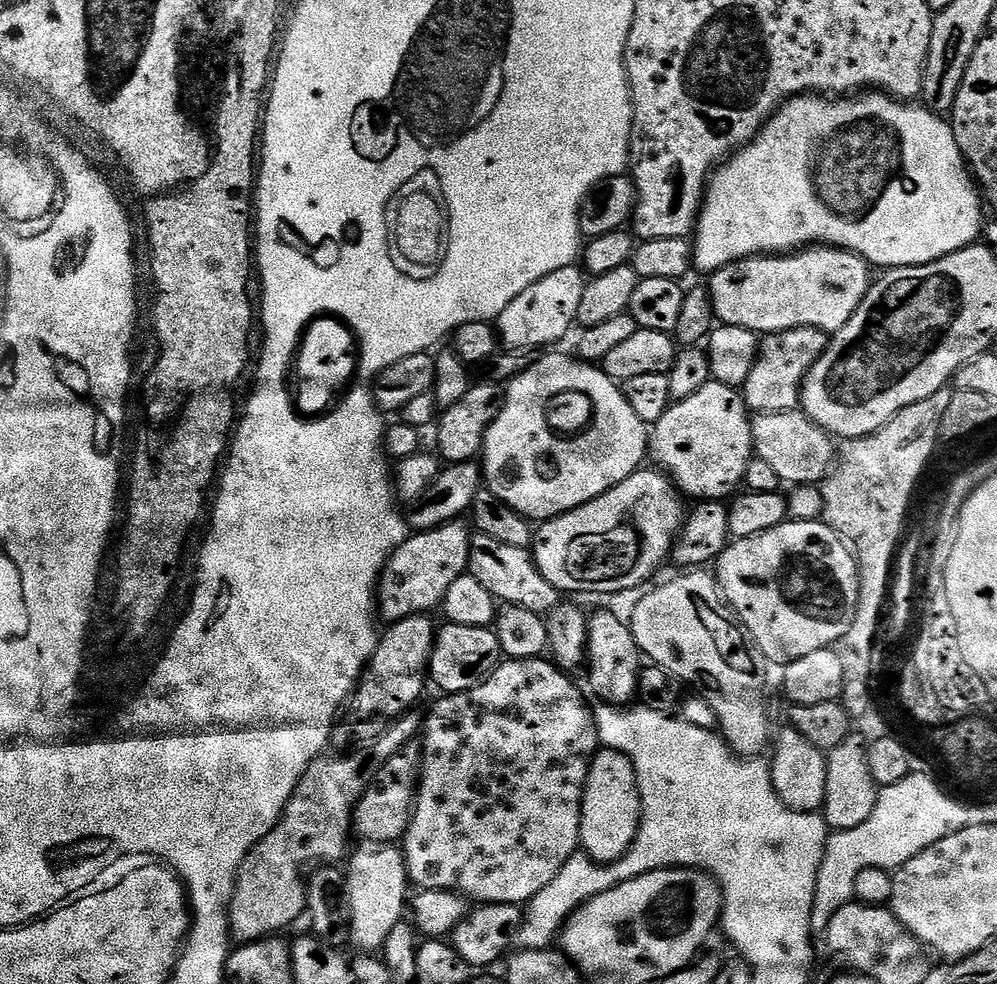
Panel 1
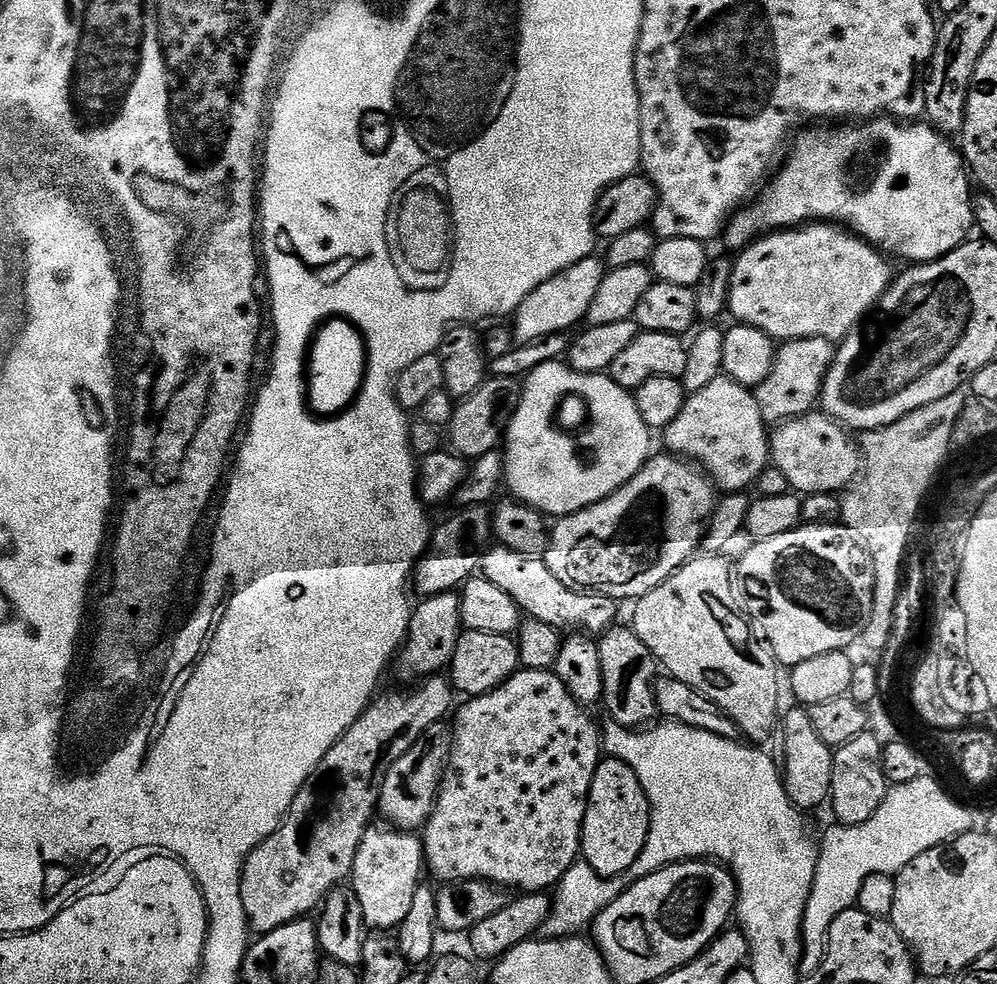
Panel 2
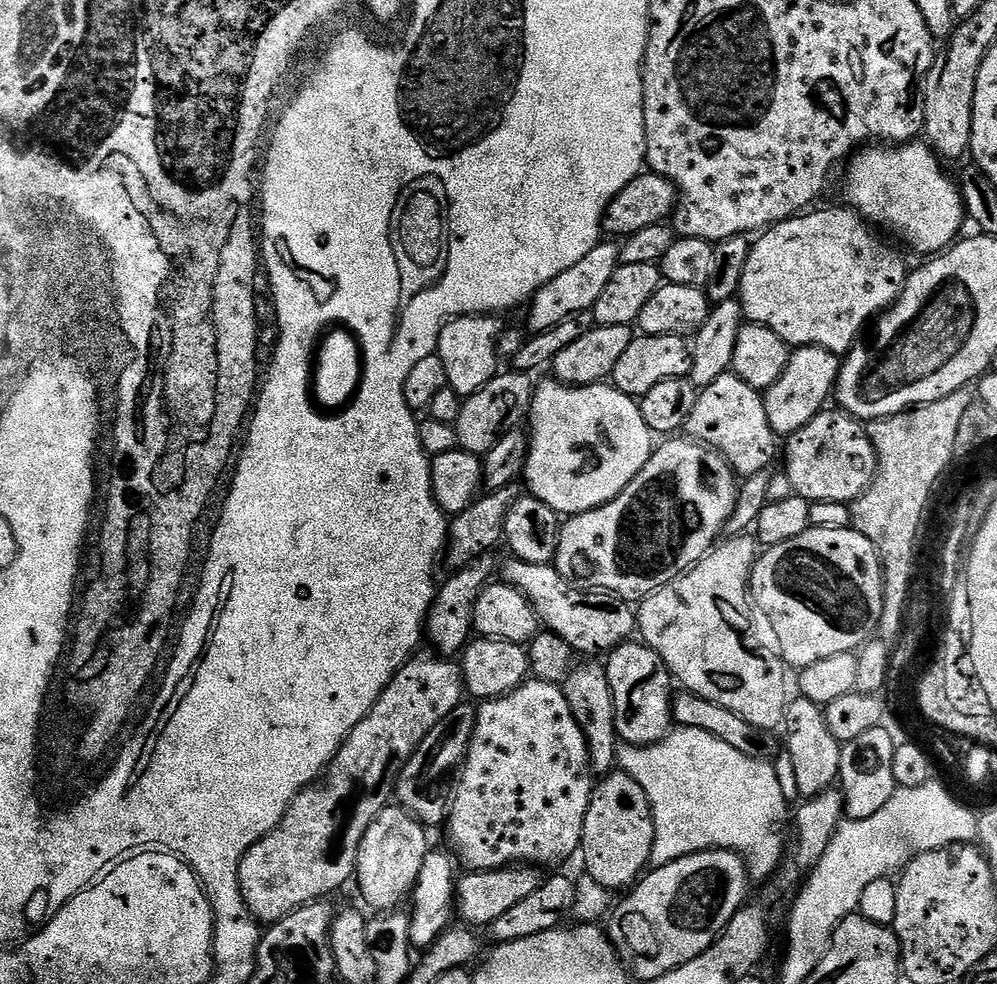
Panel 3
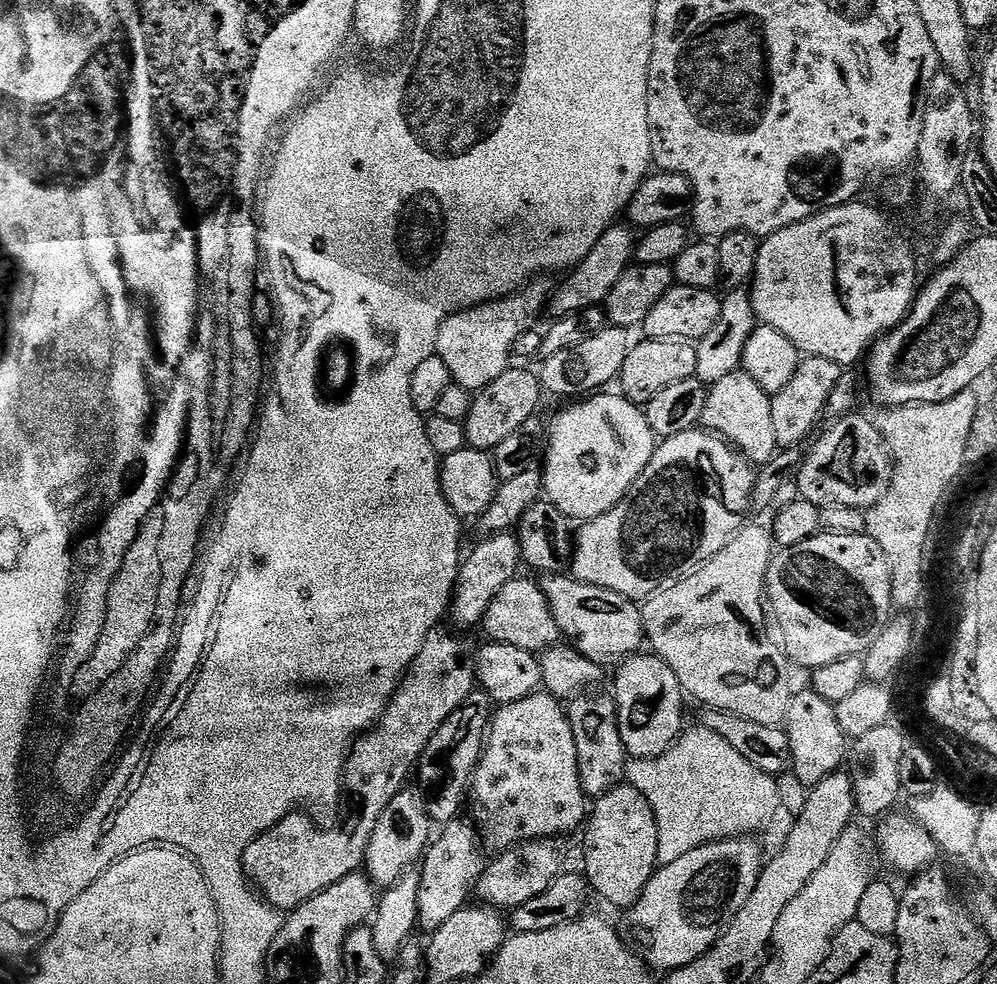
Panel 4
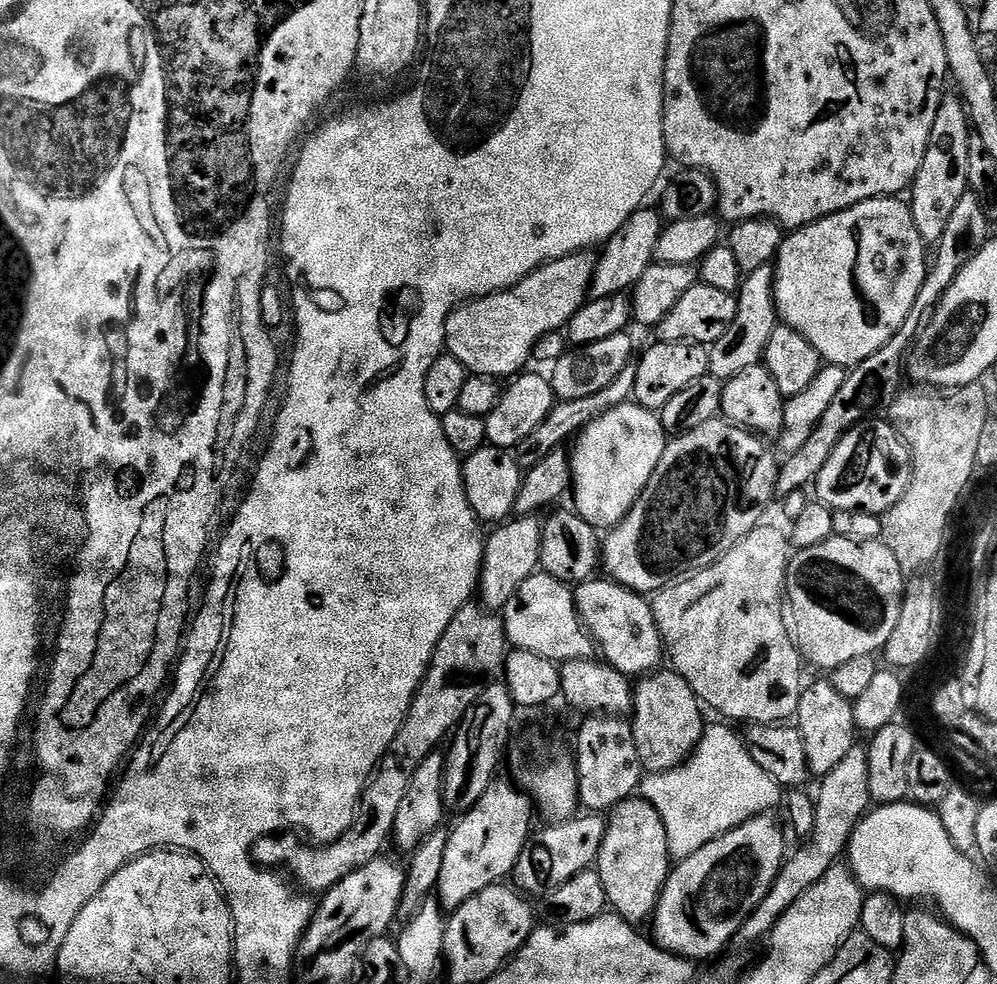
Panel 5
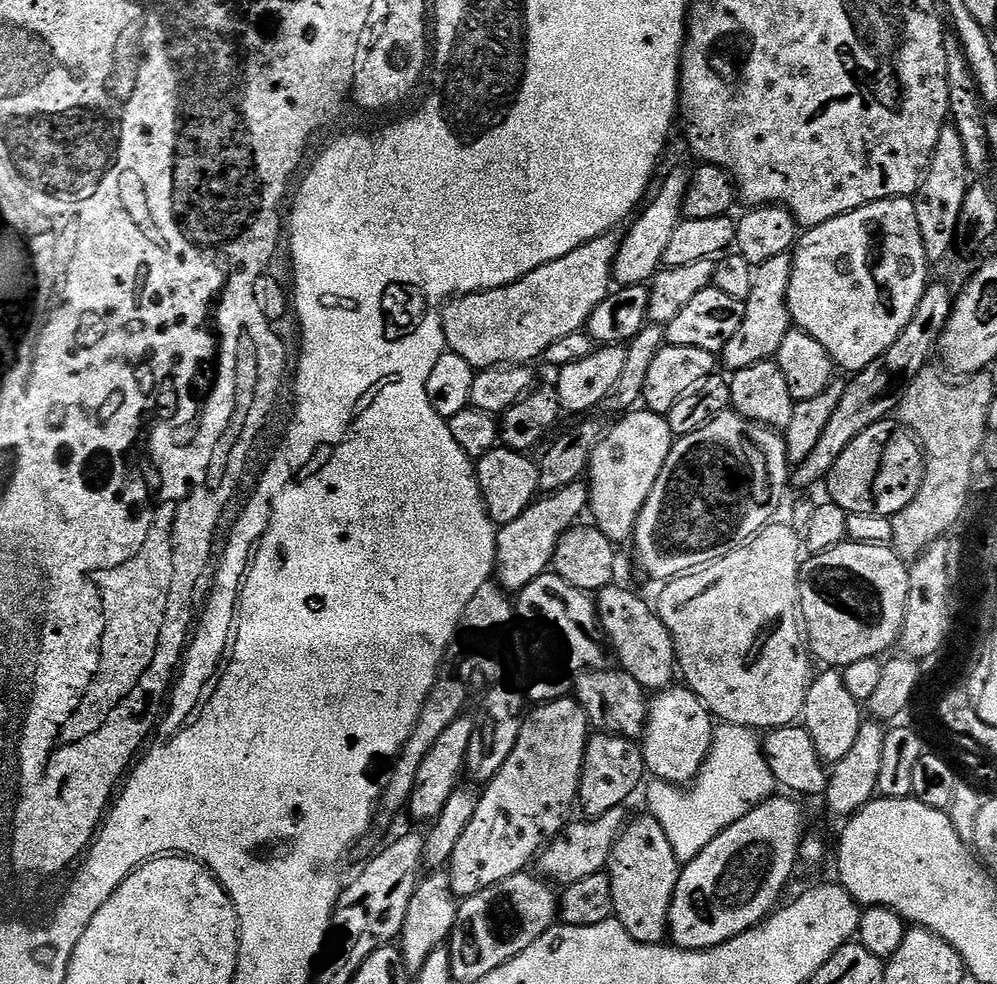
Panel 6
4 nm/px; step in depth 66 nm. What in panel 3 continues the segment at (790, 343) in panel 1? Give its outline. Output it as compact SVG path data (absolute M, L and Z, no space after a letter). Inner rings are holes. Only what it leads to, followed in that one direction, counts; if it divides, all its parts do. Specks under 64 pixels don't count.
M818 346L796 348L789 355L788 365L782 372L782 378L763 393L766 418L770 418L772 433L776 437L793 436L818 413L825 411L827 404L824 403L833 395L836 379L840 377L841 363L841 357L837 353Z

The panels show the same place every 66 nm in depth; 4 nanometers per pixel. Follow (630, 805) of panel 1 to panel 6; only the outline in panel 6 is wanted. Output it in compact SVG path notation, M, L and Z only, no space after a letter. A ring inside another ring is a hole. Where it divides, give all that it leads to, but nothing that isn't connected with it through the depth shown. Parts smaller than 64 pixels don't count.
M650 814L643 815L627 821L624 831L616 839L606 873L613 891L614 919L638 942L663 945L670 932L672 899L680 881L682 865L674 854L674 846L670 846L666 838L666 830L662 830Z

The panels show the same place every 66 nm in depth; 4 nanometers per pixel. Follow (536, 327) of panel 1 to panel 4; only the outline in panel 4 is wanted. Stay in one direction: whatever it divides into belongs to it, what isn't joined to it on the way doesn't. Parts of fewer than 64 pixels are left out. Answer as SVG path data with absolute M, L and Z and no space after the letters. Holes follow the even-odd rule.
M617 222L611 228L607 228L602 238L598 238L594 250L590 250L590 254L586 254L586 258L575 265L571 273L573 276L561 288L559 285L558 291L550 301L550 312L553 312L553 317L585 312L587 308L595 308L607 301L610 290L614 290L618 280L633 263L638 245L638 236L635 236L637 233L631 227L623 228L622 224Z

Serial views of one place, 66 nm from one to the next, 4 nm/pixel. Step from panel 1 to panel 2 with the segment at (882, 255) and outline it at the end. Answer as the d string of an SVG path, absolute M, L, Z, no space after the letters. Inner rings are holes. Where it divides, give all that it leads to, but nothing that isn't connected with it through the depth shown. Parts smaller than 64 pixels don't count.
M873 118L857 124L848 122L843 126L822 126L819 128L822 129L816 132L808 132L803 136L788 165L780 173L777 171L767 181L766 187L759 193L755 203L745 207L743 210L737 211L731 217L730 223L726 228L726 237L728 236L730 247L736 248L735 250L743 249L751 244L754 238L759 237L762 230L787 230L807 225L809 222L831 222L833 225L843 226L847 231L859 236L862 240L868 241L873 248L878 248L885 254L897 252L902 259L908 260L904 262L939 260L947 252L954 251L959 244L963 244L969 239L970 233L968 231L973 231L974 228L974 217L972 214L973 185L970 183L970 172L965 165L963 155L958 151L957 145L953 141L952 144L948 141L951 139L945 133L936 131L927 122L901 122L895 118Z

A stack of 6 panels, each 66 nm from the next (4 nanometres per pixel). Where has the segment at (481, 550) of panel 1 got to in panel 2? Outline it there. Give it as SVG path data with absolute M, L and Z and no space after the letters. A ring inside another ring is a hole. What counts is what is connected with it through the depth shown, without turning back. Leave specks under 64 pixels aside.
M492 546L483 553L482 575L484 579L494 582L498 590L506 590L525 617L546 622L546 626L554 626L557 630L570 628L568 630L579 630L585 634L603 634L617 623L617 601L562 586L562 582L550 574L539 556L518 554L518 550Z

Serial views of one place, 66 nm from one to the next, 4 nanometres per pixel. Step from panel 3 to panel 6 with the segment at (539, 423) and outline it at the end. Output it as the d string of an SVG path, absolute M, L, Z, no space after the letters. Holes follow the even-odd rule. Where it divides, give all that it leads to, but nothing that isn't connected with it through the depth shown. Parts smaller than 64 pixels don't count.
M632 410L621 415L612 429L605 431L600 438L600 445L594 450L592 461L588 463L586 483L590 501L590 516L598 525L600 532L606 534L617 546L626 545L636 532L638 514L642 514L642 506L646 506L646 498L650 498L650 490L654 490L654 482L658 482L658 474L662 474L662 466L666 466L666 458L670 454L674 437L667 419L647 410Z

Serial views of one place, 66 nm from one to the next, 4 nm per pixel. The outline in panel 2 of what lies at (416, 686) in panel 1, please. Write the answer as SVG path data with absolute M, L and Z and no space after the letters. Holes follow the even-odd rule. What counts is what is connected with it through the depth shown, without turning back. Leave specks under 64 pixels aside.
M444 592L440 596L421 599L413 607L408 637L405 638L404 646L394 661L394 668L400 671L404 680L419 681L421 678L443 673L452 661L452 654L461 635L460 597L456 592Z

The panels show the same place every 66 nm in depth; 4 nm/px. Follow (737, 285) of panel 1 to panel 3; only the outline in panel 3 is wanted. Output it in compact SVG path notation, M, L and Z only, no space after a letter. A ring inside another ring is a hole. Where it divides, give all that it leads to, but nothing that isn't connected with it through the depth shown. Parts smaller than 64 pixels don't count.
M843 207L824 208L821 212L812 210L773 224L757 239L761 239L757 244L755 241L749 247L738 293L740 307L751 323L774 330L774 334L790 346L818 346L837 354L848 353L861 339L870 321L895 304L908 281L910 268L904 265L903 258L890 245L872 236L873 229L859 212Z

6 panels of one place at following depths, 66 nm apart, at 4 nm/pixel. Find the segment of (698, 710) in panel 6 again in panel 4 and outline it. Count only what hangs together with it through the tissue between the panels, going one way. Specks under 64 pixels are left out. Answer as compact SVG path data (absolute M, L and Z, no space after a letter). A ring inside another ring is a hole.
M638 654L629 657L615 669L617 720L620 723L622 742L627 755L633 760L653 760L676 745L684 724L684 700L686 693L678 682L671 666L655 654Z

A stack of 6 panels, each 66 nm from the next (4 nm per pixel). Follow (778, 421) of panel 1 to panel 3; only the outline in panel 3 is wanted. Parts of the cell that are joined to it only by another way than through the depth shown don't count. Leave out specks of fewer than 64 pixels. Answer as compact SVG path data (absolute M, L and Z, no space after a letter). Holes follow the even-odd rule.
M825 410L818 413L802 430L787 437L788 453L784 456L783 467L786 469L792 491L797 496L806 498L810 502L838 502L851 505L860 499L872 486L878 471L876 451L868 437L868 429L855 416L849 416L843 410Z

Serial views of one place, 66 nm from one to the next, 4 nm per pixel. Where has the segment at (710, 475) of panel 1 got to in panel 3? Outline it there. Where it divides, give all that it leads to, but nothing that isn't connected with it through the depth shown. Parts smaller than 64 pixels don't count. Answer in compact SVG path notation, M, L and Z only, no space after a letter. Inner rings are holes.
M731 370L714 378L714 382L701 391L686 432L696 443L719 452L737 477L747 478L773 467L778 437L772 433L770 418L766 418L761 389L742 382Z

